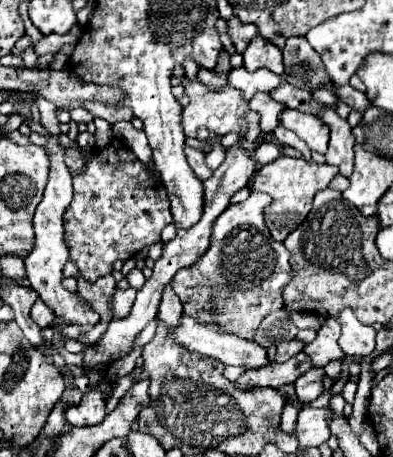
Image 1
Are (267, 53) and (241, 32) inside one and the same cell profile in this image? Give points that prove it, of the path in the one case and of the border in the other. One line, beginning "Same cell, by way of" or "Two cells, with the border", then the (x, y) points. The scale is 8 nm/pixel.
Two cells, with the border (243, 54), (246, 51), (246, 48), (249, 46), (251, 39), (253, 39), (253, 37), (260, 36)

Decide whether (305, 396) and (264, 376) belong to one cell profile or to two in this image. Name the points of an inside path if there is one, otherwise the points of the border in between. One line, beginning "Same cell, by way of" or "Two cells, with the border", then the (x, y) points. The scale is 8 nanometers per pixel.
Two cells, with the border (293, 384), (301, 375), (304, 375), (305, 373), (307, 373), (307, 371), (316, 368)

